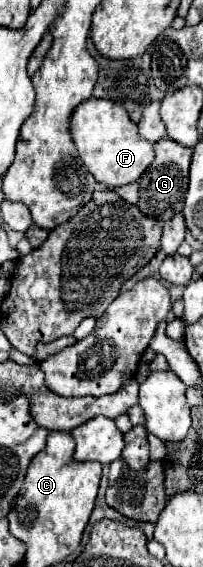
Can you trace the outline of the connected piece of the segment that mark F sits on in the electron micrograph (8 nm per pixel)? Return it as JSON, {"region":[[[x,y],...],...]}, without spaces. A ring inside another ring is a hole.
{"region":[[[91,97],[83,105],[79,105],[79,109],[75,109],[71,117],[69,129],[79,149],[79,157],[85,161],[89,173],[95,177],[97,183],[109,189],[137,181],[155,157],[153,145],[141,139],[137,125],[129,119],[127,111],[121,105],[107,99]]]}

